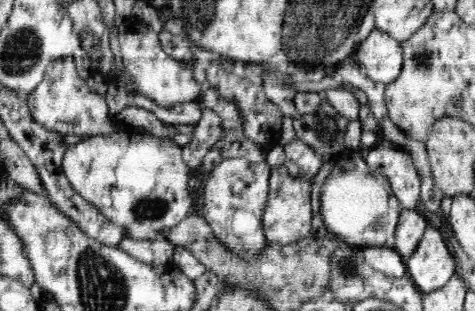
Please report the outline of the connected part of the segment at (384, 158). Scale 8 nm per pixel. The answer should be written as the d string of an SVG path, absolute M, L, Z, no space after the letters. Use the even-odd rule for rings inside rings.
M378 142L369 150L367 165L388 177L390 188L402 209L414 209L421 194L421 178L412 157L401 147L390 149L388 142Z

